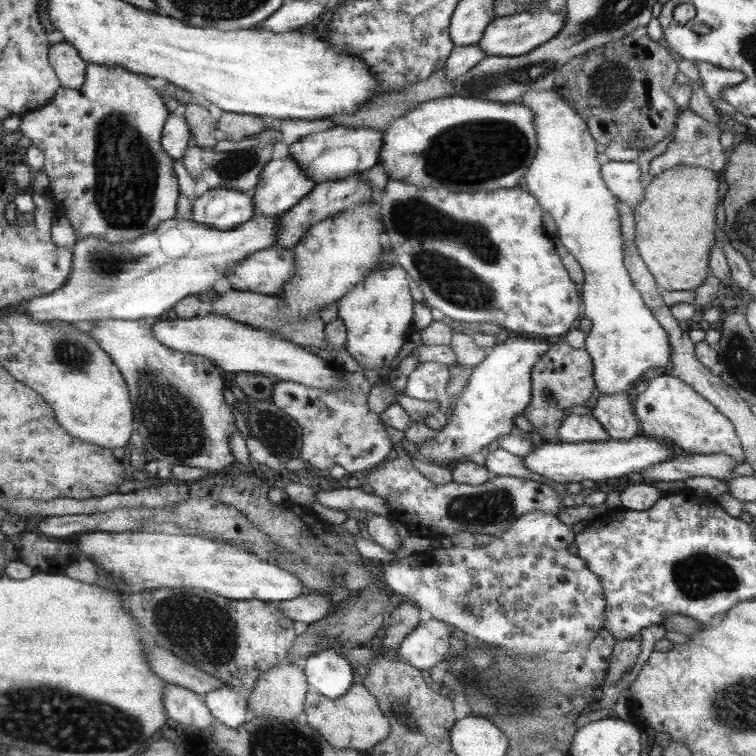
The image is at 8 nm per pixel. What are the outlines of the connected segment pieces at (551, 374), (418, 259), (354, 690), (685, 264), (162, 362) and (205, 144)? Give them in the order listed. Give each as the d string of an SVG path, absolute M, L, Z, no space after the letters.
M566 340L551 345L550 349L540 357L532 370L533 399L525 416L534 425L530 434L540 442L553 442L558 437L558 429L566 420L568 409L573 406L586 406L586 402L594 392L594 366L589 351L585 348L576 349Z
M389 178L386 183L384 194L378 198L378 206L380 206L380 215L382 222L385 224L387 235L387 245L396 254L398 264L405 268L422 293L424 293L424 304L431 309L435 308L444 313L444 317L454 318L460 322L478 323L495 323L504 329L524 332L534 336L534 339L548 339L554 336L562 336L566 332L572 331L572 324L578 320L580 316L580 308L578 308L578 292L576 292L576 284L571 278L568 278L568 271L558 256L555 242L548 238L548 233L542 226L542 206L538 199L529 192L524 192L517 187L503 188L490 192L478 191L475 193L459 193L450 191L447 187L418 187L412 183L406 183L402 179Z
M358 680L348 692L337 699L326 698L313 687L306 693L306 722L333 748L341 750L352 749L360 752L366 751L385 741L388 734L392 733L392 724L388 724L388 716L378 708L377 697Z
M676 166L646 182L644 199L634 207L635 242L659 289L696 290L708 276L708 252L714 244L721 175L706 168Z
M111 320L95 321L90 337L106 350L122 373L130 392L134 409L134 430L142 436L142 444L148 457L160 465L194 467L218 473L234 462L230 450L230 437L236 428L234 416L224 402L224 384L220 380L220 370L210 359L197 354L184 353L162 345L154 337L154 320Z
M188 102L185 111L186 122L192 131L192 143L202 148L213 148L218 142L216 138L217 121L199 102Z

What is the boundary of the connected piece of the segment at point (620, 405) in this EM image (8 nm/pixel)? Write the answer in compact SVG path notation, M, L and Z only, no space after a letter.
M624 394L603 395L592 414L612 439L631 439L639 434L640 423L632 405L633 397Z

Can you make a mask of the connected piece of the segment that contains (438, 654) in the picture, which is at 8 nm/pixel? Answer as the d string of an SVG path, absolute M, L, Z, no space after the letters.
M436 618L420 622L400 644L395 657L405 660L418 670L430 670L450 652L453 627Z

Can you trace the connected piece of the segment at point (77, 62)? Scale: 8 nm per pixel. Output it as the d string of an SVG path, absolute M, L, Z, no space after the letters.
M67 43L50 46L49 62L61 80L61 90L77 91L85 84L86 62Z

